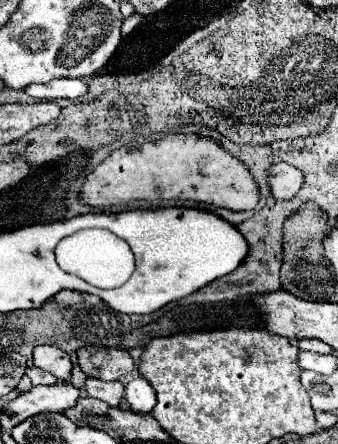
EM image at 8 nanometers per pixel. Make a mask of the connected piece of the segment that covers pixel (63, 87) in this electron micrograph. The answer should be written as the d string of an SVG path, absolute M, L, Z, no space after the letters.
M56 78L46 84L30 84L24 92L40 102L58 100L58 98L80 98L86 94L86 84L74 78Z

